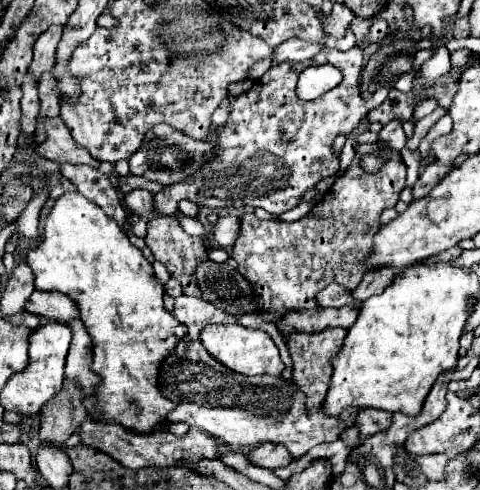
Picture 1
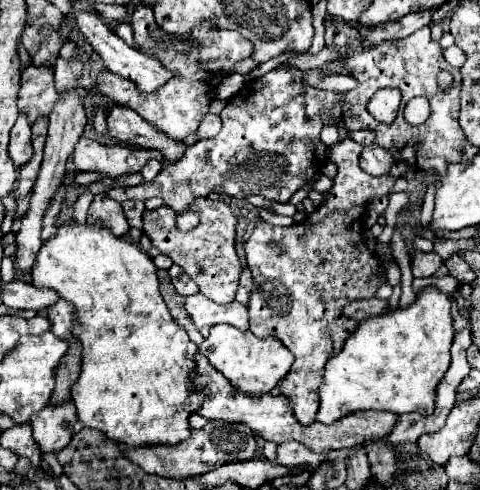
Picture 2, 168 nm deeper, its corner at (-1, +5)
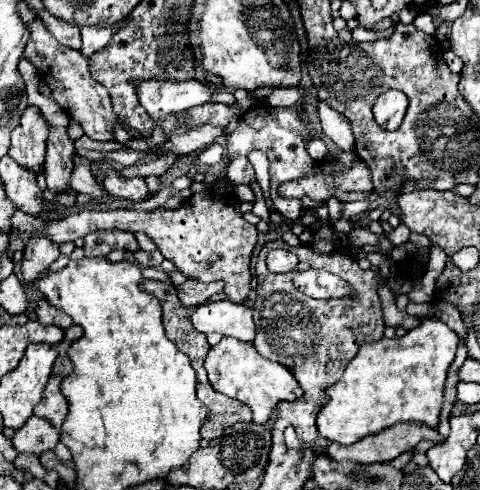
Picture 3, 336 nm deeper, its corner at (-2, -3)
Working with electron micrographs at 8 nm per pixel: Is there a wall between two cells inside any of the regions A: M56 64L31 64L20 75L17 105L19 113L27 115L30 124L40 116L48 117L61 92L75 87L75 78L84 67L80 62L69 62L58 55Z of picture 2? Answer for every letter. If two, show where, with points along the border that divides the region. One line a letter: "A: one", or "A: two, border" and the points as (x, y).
A: two, border (54, 65), (52, 70), (54, 73), (54, 89), (59, 95)

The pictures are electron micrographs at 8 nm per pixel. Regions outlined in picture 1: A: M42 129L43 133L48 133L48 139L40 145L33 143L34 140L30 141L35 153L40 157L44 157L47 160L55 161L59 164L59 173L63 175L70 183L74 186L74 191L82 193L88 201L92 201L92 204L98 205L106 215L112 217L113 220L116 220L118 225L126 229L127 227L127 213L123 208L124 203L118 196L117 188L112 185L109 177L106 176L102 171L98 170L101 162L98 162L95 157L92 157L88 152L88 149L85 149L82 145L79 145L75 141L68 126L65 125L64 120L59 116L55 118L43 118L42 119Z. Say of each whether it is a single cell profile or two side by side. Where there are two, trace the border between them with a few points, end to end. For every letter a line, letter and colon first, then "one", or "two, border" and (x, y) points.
A: two, border (59, 164), (66, 162), (72, 164), (83, 163), (97, 170)

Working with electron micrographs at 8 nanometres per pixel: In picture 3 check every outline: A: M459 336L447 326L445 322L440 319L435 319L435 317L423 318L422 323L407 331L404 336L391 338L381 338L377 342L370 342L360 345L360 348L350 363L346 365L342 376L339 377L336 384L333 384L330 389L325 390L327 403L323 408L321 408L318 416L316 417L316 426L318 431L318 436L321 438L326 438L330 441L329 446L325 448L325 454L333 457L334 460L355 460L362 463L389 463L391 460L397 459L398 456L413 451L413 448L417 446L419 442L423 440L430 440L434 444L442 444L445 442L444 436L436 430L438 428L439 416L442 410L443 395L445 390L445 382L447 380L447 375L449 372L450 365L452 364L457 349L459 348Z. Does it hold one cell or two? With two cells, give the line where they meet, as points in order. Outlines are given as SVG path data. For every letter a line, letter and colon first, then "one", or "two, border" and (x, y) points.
A: two, border (435, 429), (423, 422), (406, 421), (351, 444), (330, 443)

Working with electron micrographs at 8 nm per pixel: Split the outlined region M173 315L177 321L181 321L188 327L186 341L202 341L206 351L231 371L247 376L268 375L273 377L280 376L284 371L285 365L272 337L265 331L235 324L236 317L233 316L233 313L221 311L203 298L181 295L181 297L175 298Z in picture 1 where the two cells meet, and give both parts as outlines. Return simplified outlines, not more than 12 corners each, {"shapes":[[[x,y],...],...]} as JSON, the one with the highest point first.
{"shapes":[[[175,298],[173,315],[188,327],[186,341],[199,340],[209,324],[236,321],[203,298]],[[209,324],[199,340],[235,373],[278,377],[285,365],[265,331]]]}

